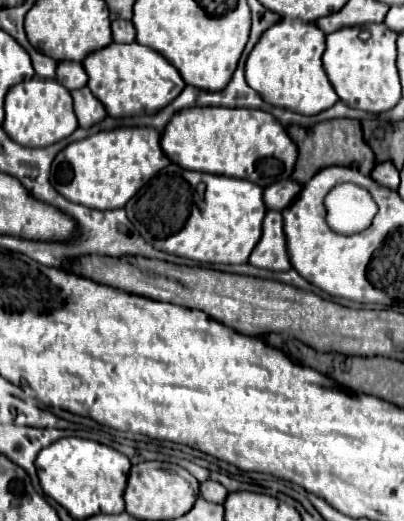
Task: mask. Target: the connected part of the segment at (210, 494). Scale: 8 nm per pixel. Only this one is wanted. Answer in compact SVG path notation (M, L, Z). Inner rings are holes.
M207 480L201 484L201 496L209 502L217 502L217 504L223 504L225 498L227 498L227 488L215 480Z

